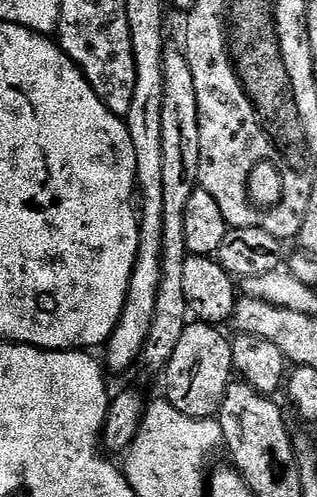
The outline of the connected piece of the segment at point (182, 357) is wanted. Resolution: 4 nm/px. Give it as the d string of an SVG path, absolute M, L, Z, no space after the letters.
M199 320L189 324L162 374L168 385L166 401L191 418L216 418L228 384L234 378L232 343L229 335L224 335L220 330L223 329Z

